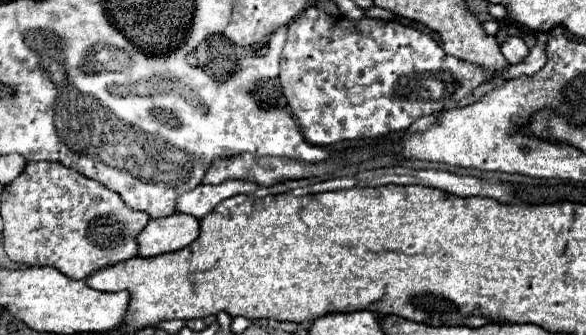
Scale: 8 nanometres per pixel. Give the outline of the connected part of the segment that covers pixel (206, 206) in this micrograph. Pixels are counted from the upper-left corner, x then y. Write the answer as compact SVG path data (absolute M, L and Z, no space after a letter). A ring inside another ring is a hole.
M224 181L220 185L198 185L196 189L182 193L176 201L176 211L178 213L186 213L192 215L196 219L202 219L204 215L208 215L220 201L244 193L244 195L252 195L258 191L256 183L250 181Z

